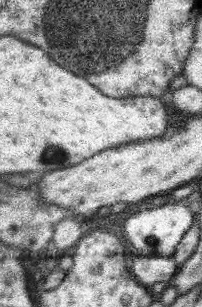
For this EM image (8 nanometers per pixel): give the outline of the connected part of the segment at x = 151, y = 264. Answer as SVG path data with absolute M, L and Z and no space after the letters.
M140 256L129 257L130 272L140 285L152 288L154 284L165 282L168 285L175 277L177 264L172 257Z

